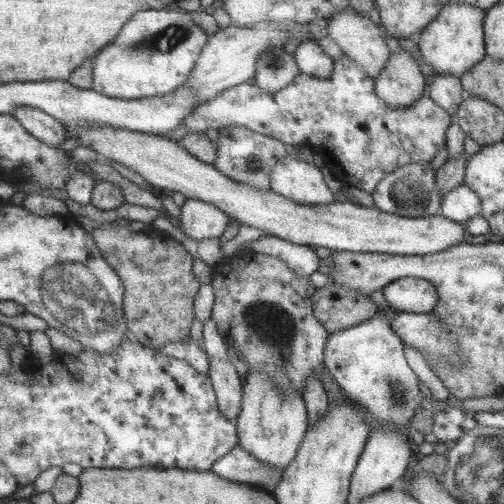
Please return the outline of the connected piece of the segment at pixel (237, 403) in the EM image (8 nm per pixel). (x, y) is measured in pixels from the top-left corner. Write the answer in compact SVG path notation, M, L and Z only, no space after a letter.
M210 360L208 376L213 382L217 405L222 415L236 420L242 408L242 380L230 360Z

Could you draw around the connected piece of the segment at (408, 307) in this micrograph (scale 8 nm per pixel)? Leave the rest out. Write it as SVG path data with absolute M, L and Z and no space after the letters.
M404 277L382 290L390 308L410 313L431 313L438 302L436 286L429 280Z

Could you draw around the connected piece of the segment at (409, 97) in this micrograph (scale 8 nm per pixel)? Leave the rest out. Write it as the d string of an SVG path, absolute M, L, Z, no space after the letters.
M405 49L390 55L375 83L376 95L391 108L405 108L427 91L426 78L414 54Z

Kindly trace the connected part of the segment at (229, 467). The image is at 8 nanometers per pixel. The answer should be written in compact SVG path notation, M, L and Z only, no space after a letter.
M239 444L220 460L212 464L212 471L221 479L239 483L249 483L271 492L282 480L282 469L272 469L270 465L254 458Z

